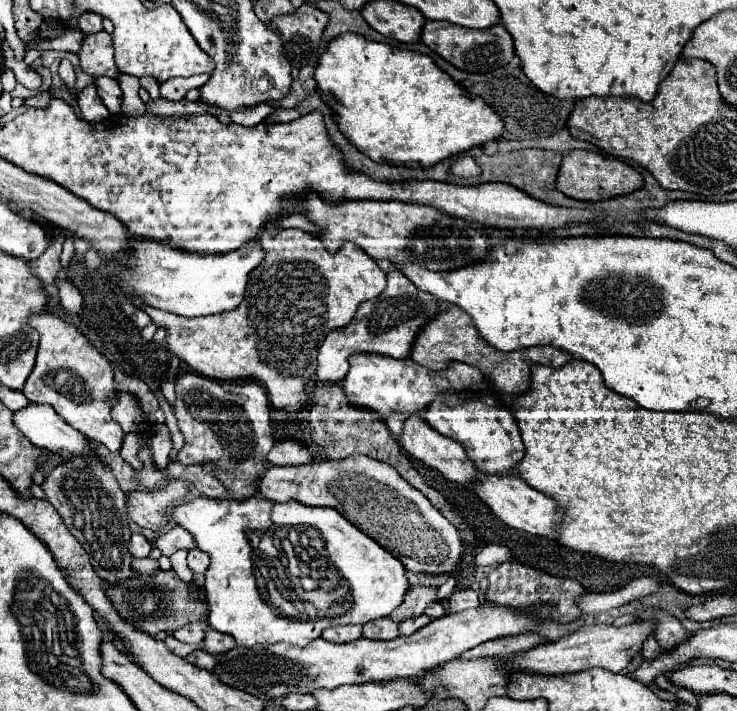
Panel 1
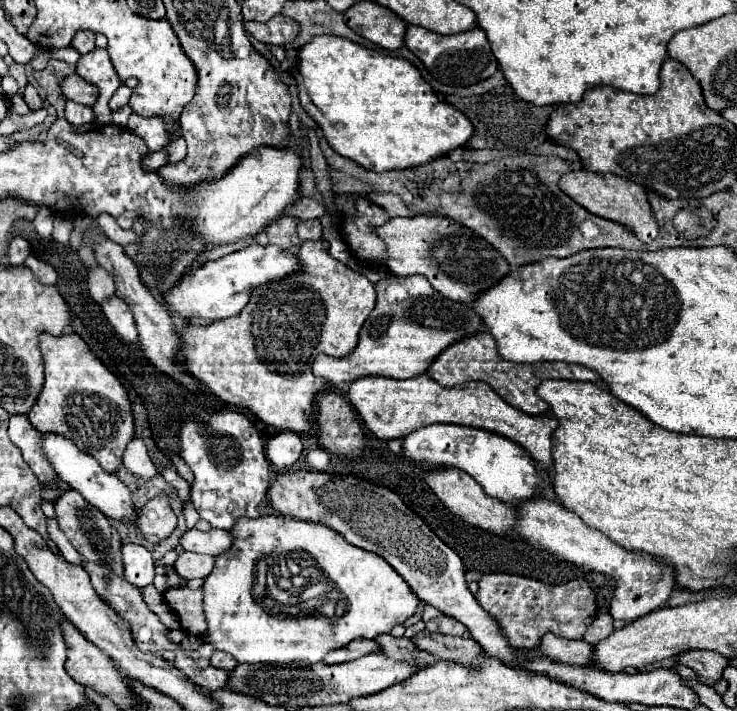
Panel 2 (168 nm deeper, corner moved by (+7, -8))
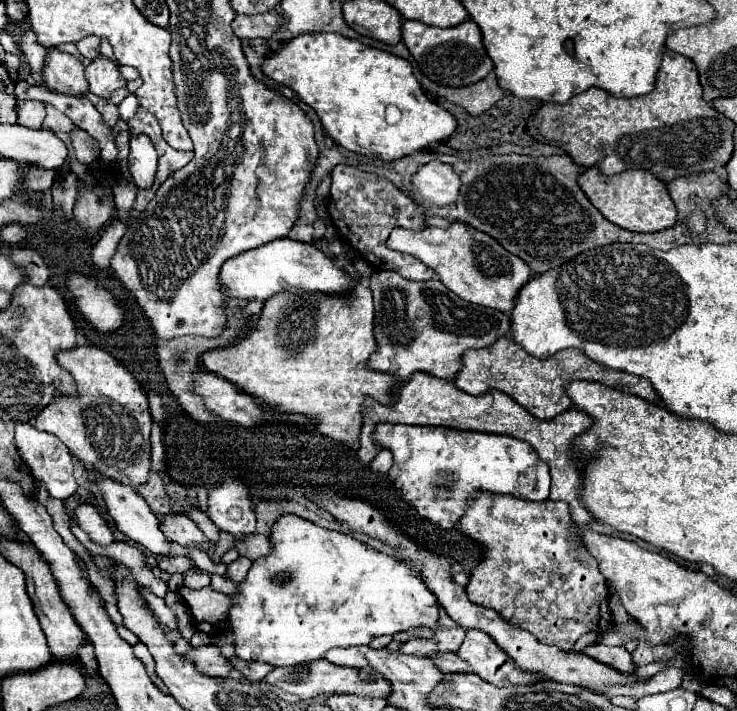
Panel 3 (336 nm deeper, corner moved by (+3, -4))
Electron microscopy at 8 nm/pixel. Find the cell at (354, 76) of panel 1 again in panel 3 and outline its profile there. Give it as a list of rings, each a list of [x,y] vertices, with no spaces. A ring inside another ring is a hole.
[[[321,32],[321,34],[297,36],[281,44],[281,48],[277,48],[275,52],[271,52],[271,56],[263,60],[261,72],[271,80],[275,80],[277,84],[289,86],[299,96],[299,100],[309,104],[317,112],[325,134],[331,136],[339,146],[363,156],[397,160],[407,154],[425,150],[431,144],[445,142],[457,128],[455,118],[443,106],[435,104],[423,94],[407,60],[379,48],[369,48],[341,34]],[[389,104],[395,104],[401,110],[401,120],[395,126],[389,126],[385,122],[385,106]]]

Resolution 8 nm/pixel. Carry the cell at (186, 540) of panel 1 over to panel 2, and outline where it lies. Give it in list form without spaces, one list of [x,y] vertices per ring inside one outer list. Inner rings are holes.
[[[197,528],[187,530],[181,538],[179,538],[179,546],[181,550],[189,550],[189,552],[199,552],[199,554],[221,554],[225,550],[229,550],[231,546],[231,534],[227,530],[209,530],[209,532],[201,532]]]

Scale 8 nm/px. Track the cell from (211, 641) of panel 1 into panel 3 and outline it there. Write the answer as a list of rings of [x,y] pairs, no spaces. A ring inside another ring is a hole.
[[[231,658],[231,664],[241,674],[245,674],[245,678],[249,678],[251,682],[259,682],[263,676],[267,676],[273,670],[273,666],[269,666],[269,664],[263,664],[263,662],[241,662],[241,658]]]

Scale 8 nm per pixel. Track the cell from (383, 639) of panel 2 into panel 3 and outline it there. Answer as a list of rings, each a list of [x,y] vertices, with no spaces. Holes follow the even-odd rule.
[[[445,652],[445,654],[431,656],[431,660],[435,662],[437,668],[441,668],[441,670],[445,670],[445,672],[459,672],[459,674],[463,674],[463,672],[473,672],[471,666],[469,666],[463,658],[459,658],[457,654]]]

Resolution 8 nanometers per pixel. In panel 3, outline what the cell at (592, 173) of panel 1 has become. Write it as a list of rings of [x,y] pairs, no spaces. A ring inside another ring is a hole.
[[[589,168],[579,176],[579,186],[591,204],[613,224],[629,232],[659,232],[675,226],[677,208],[669,196],[667,184],[647,170],[629,170],[615,176],[605,176],[597,168]]]

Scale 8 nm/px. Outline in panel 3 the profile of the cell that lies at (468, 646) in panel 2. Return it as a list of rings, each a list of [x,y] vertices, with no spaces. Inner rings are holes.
[[[477,628],[467,630],[465,642],[457,654],[469,662],[477,676],[497,688],[511,684],[533,684],[543,680],[533,678],[533,674],[525,674],[521,668],[517,668],[517,664],[493,642],[493,638]]]

